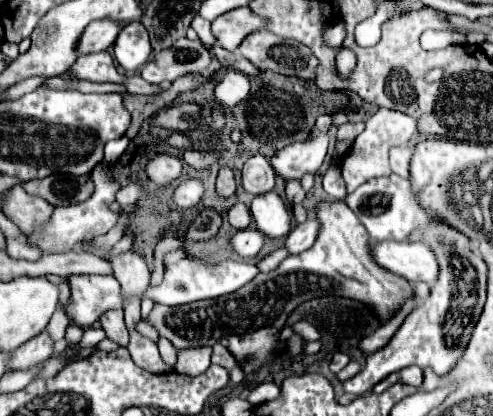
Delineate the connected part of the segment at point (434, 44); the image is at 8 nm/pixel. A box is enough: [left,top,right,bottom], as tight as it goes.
[420,30,466,50]

